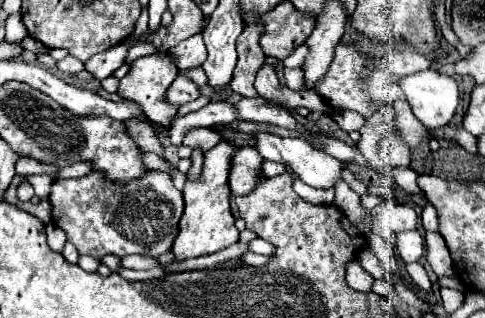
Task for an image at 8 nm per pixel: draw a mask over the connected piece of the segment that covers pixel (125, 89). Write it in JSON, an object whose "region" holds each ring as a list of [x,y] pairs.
{"region":[[[147,54],[147,56],[141,56],[137,58],[133,64],[131,64],[131,70],[127,72],[127,76],[121,78],[121,84],[119,84],[119,96],[121,98],[127,98],[127,100],[135,100],[137,104],[143,106],[143,110],[147,112],[147,118],[157,124],[159,128],[169,128],[173,116],[177,114],[177,106],[169,104],[167,98],[165,98],[165,92],[167,88],[171,86],[171,82],[175,80],[177,76],[177,68],[173,64],[173,60],[169,58],[169,54]]]}

